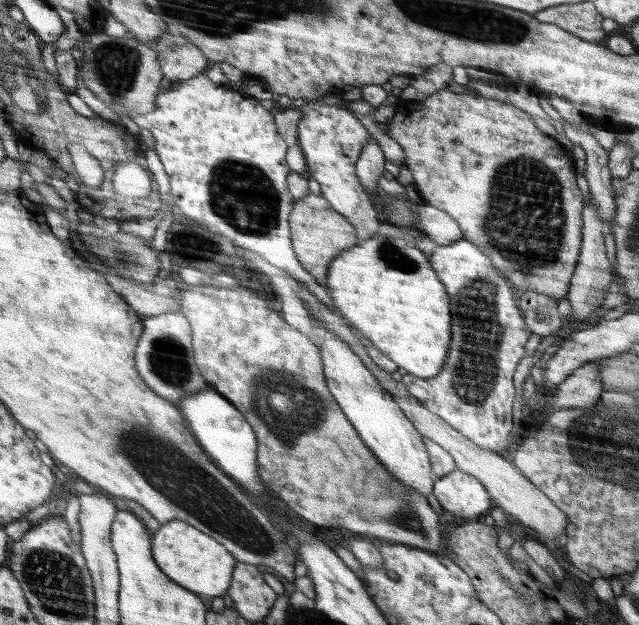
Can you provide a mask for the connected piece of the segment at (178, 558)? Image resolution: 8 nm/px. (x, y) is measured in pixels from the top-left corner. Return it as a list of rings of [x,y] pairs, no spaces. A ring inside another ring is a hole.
[[[169,522],[154,533],[155,559],[172,580],[197,592],[204,599],[222,597],[227,592],[237,559],[230,554],[231,551],[188,522]]]

